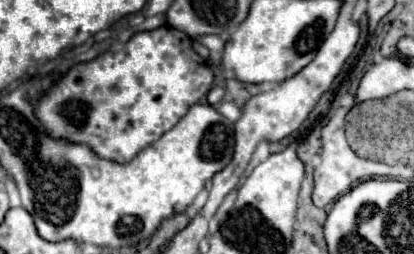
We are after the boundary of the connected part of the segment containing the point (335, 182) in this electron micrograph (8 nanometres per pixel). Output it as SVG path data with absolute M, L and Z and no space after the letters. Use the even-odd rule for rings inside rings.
M324 138L324 148L322 148L322 164L314 170L314 192L312 200L318 208L326 208L338 196L346 194L354 184L368 180L368 178L378 178L378 176L394 176L394 170L384 164L384 162L374 162L374 160L362 160L358 158L352 148L348 146L346 138Z

